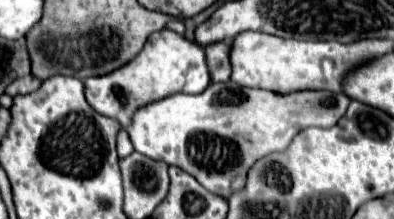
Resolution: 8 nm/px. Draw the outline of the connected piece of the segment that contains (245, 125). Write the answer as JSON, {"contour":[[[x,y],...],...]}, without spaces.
{"contour":[[[230,80],[210,84],[200,94],[172,94],[164,100],[140,108],[134,114],[128,134],[136,152],[152,160],[162,160],[170,166],[178,166],[188,174],[192,174],[212,194],[230,198],[230,194],[242,190],[242,186],[246,184],[246,174],[254,166],[254,162],[270,156],[272,152],[286,150],[292,138],[308,126],[318,128],[334,126],[346,114],[348,104],[350,98],[346,94],[326,90],[300,90],[294,94],[274,94],[272,90],[262,88],[240,88],[236,82]]]}

